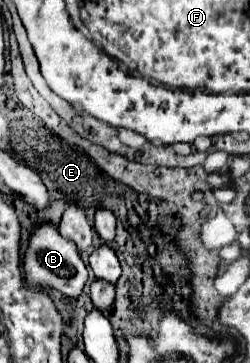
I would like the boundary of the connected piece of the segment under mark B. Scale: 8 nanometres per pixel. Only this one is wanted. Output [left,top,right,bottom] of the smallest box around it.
[23,222,87,298]

